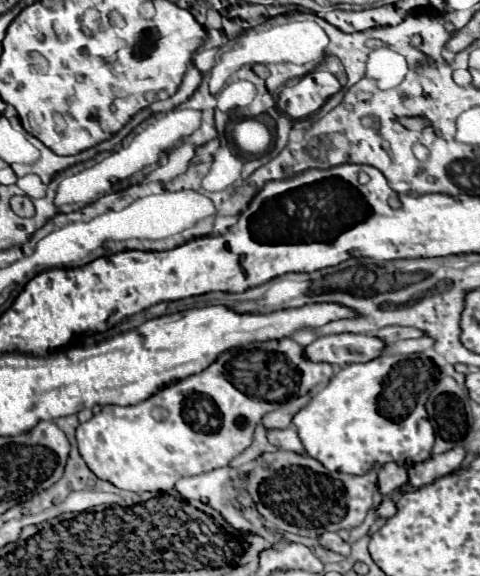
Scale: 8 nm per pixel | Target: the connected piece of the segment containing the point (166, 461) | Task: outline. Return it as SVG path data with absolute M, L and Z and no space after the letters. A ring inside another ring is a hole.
M292 339L268 341L268 343L252 343L242 349L226 351L214 361L208 369L194 377L186 377L166 389L160 389L154 397L130 405L106 405L100 413L96 413L90 421L80 423L76 429L78 451L86 461L88 469L104 481L110 481L118 489L144 493L144 491L170 491L176 481L182 477L200 475L218 467L228 465L236 455L240 455L254 439L254 427L262 421L262 417L292 397L306 395L320 383L332 379L332 365L328 363L312 363L302 357L302 347ZM164 409L166 419L156 421L152 411Z

